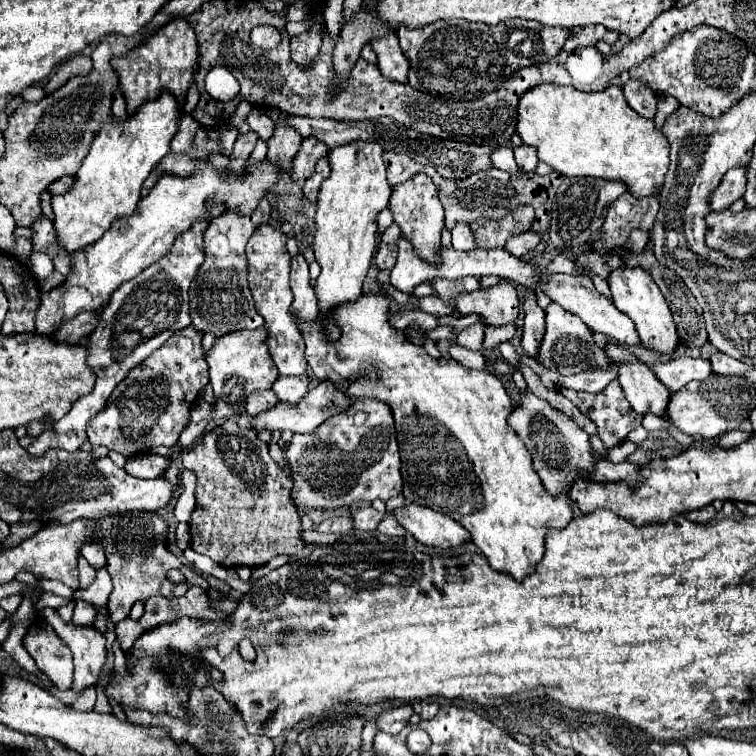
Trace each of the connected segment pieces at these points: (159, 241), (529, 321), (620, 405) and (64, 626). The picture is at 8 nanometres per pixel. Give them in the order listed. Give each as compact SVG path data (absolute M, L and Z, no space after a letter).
M267 158L243 168L237 176L233 176L229 168L215 168L209 160L195 162L193 174L187 178L165 172L149 194L139 200L131 216L121 216L115 224L111 224L101 240L71 256L71 272L65 282L49 292L41 292L41 304L35 314L35 328L39 334L53 336L61 322L67 322L85 310L99 310L105 306L115 288L159 262L173 248L175 240L195 222L209 224L213 220L209 204L223 206L225 212L235 210L239 214L251 214L259 206L261 198L265 198L279 182L283 172L279 164Z
M529 294L525 304L525 320L523 320L523 338L521 338L521 348L527 356L535 358L535 352L539 352L539 344L543 340L545 332L545 310L541 310L535 302L535 294Z
M605 390L599 396L587 398L583 402L583 414L597 424L599 438L607 448L621 444L631 430L641 426L643 418L627 404L625 396L621 400L621 390Z
M45 608L41 616L53 626L57 636L73 652L75 658L73 690L83 692L87 686L95 686L105 664L105 636L95 626L75 626L73 622L63 622L55 608Z

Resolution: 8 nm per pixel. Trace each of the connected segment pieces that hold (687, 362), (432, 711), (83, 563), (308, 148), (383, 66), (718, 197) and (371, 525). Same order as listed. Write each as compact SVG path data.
M681 356L667 364L657 364L653 372L669 390L677 392L691 380L705 380L711 374L711 364L703 358Z
M415 702L413 710L415 710L415 714L421 716L421 720L431 720L437 714L439 704L435 704L435 702Z
M79 554L79 588L87 588L95 580L95 568Z
M303 138L301 142L301 148L293 160L293 166L289 176L293 182L297 184L303 184L305 180L309 180L315 172L315 164L319 158L323 158L327 154L327 146L323 142L319 142L317 138Z
M391 30L391 34L373 40L373 50L379 56L379 72L383 78L387 80L395 80L399 84L407 84L407 70L409 70L409 62L403 56L399 44L397 44L397 36L395 30Z
M733 168L729 170L719 188L715 188L715 192L711 192L711 210L725 210L729 208L737 198L743 196L745 192L745 184L747 184L747 178L745 178L745 168Z
M373 506L369 508L359 508L355 514L355 530L359 532L375 532L377 530L377 524L385 518L383 512L377 512Z

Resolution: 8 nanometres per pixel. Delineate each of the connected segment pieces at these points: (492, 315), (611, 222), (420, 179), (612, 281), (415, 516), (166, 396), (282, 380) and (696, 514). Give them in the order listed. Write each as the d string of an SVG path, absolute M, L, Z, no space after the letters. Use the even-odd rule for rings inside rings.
M501 280L497 286L479 288L469 294L461 294L455 302L463 316L481 314L489 326L503 326L517 318L519 298L511 282Z
M625 192L609 206L609 214L607 209L605 224L591 238L591 248L605 254L615 246L623 246L633 230L643 230L651 234L657 210L659 200L655 196L637 198Z
M415 174L407 182L393 186L389 210L393 214L395 224L401 228L401 236L413 244L415 254L429 264L439 264L441 232L443 232L443 206L437 196L437 188L435 188L433 180L427 174Z
M627 266L617 268L607 278L607 284L611 288L615 308L625 312L635 322L639 338L641 338L645 348L657 350L661 354L669 354L669 352L673 352L677 348L679 336L677 336L677 330L675 330L675 322L671 318L671 310L669 310L661 290L657 288L655 280L651 278L651 274L647 270L643 270L643 268L627 268Z
M407 504L393 510L391 514L421 544L437 548L453 548L469 540L469 534L459 522L425 506Z
M193 326L183 328L183 332L175 332L163 348L155 350L143 364L133 368L109 396L103 412L87 422L91 446L107 446L125 458L135 458L157 446L173 446L181 430L189 424L189 398L197 398L209 382L201 336L203 334ZM181 338L185 338L183 348L179 346Z
M279 376L277 382L273 384L273 392L279 396L283 402L299 402L309 388L309 378L307 376Z
M709 504L709 506L705 506L705 508L699 508L699 510L691 510L691 512L687 512L685 514L689 520L693 520L693 522L709 522L713 516L715 516L715 508L713 508L713 504Z

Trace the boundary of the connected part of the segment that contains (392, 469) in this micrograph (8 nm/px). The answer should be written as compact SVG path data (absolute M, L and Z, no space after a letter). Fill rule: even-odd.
M355 398L345 412L333 416L331 420L325 420L315 432L293 434L291 442L287 444L285 456L291 470L289 478L293 482L291 498L295 506L301 508L303 512L339 510L339 508L351 506L353 502L373 502L375 498L381 498L383 502L387 502L389 498L401 494L401 488L403 488L393 416L385 402L379 402L373 398Z

